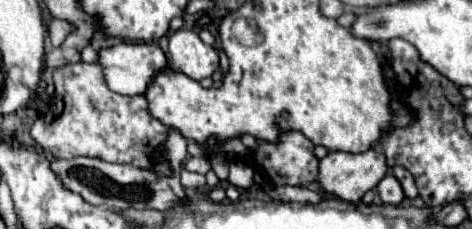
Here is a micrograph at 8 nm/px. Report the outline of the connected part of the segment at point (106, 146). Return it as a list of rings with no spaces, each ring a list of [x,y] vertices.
[[[74,63],[54,71],[56,93],[46,113],[30,127],[32,139],[56,159],[74,159],[80,155],[98,157],[110,163],[130,163],[140,169],[152,169],[156,175],[172,175],[168,167],[152,167],[154,153],[164,145],[168,127],[148,113],[148,103],[142,95],[118,95],[106,89],[98,63]]]

